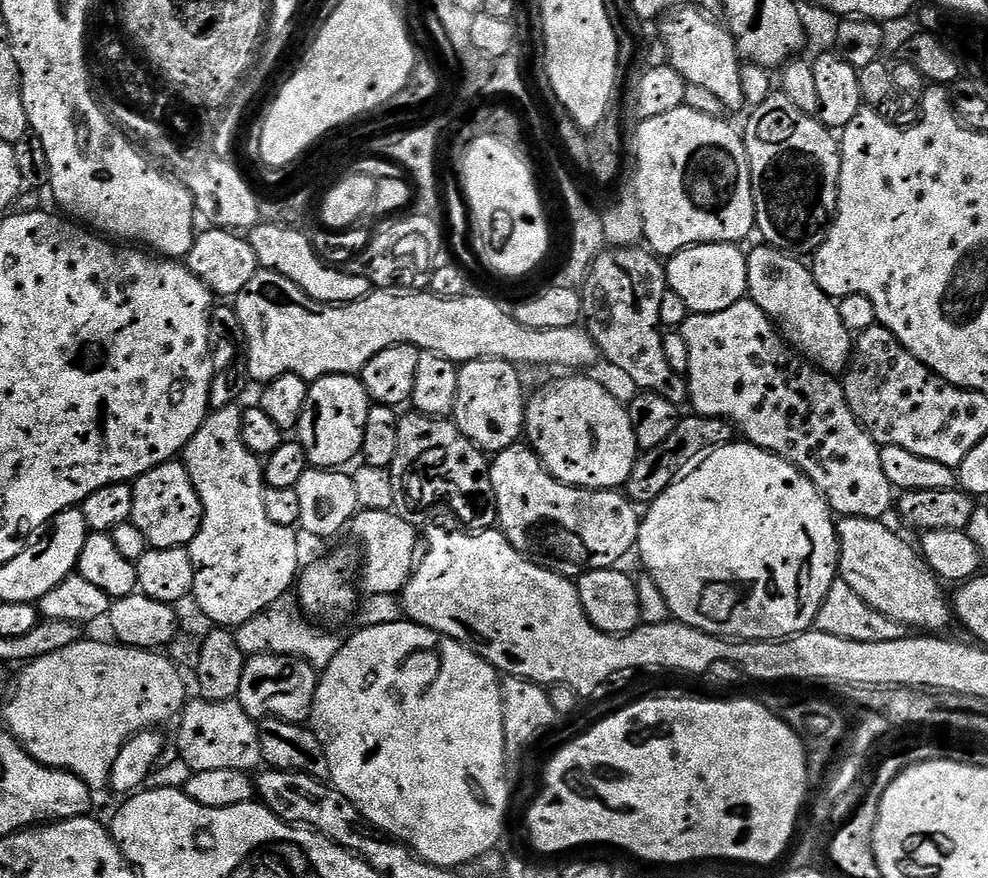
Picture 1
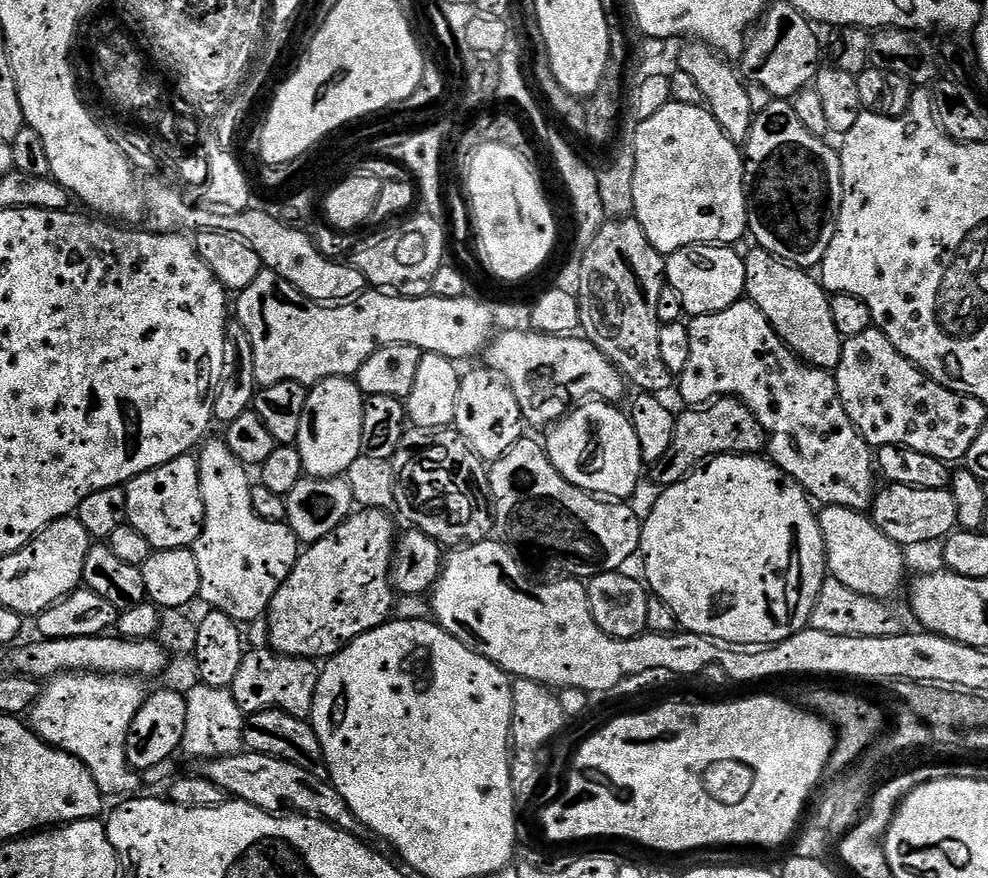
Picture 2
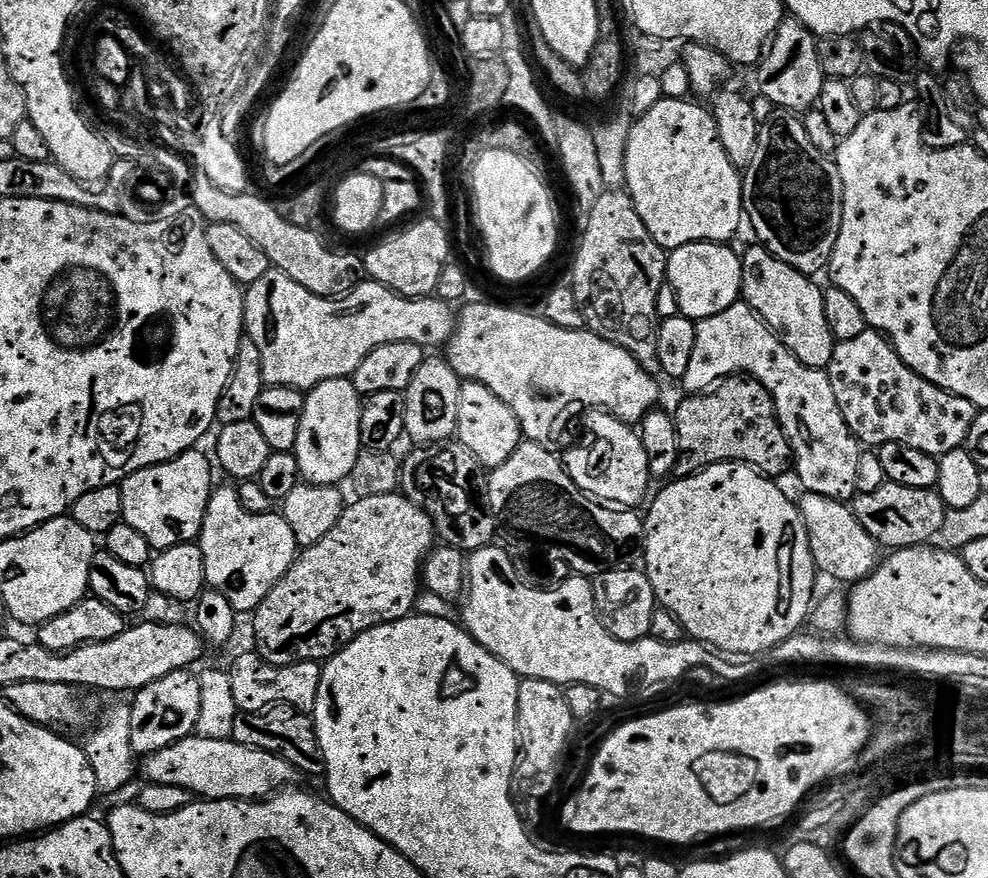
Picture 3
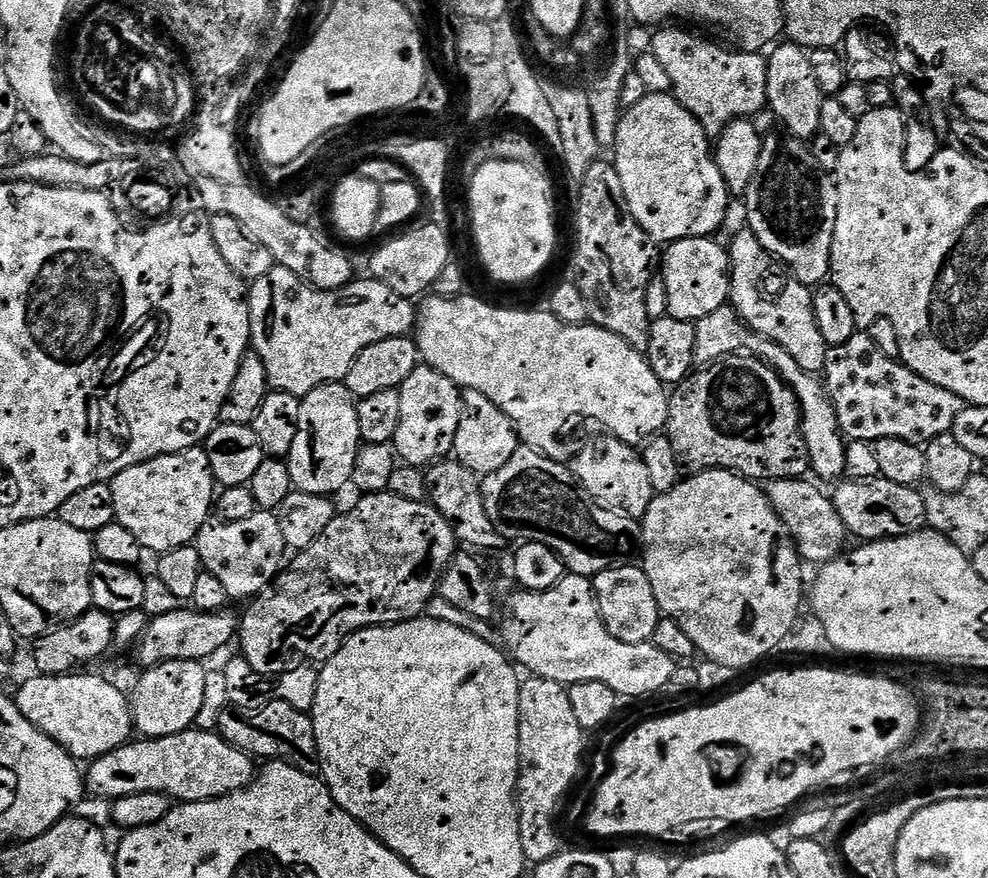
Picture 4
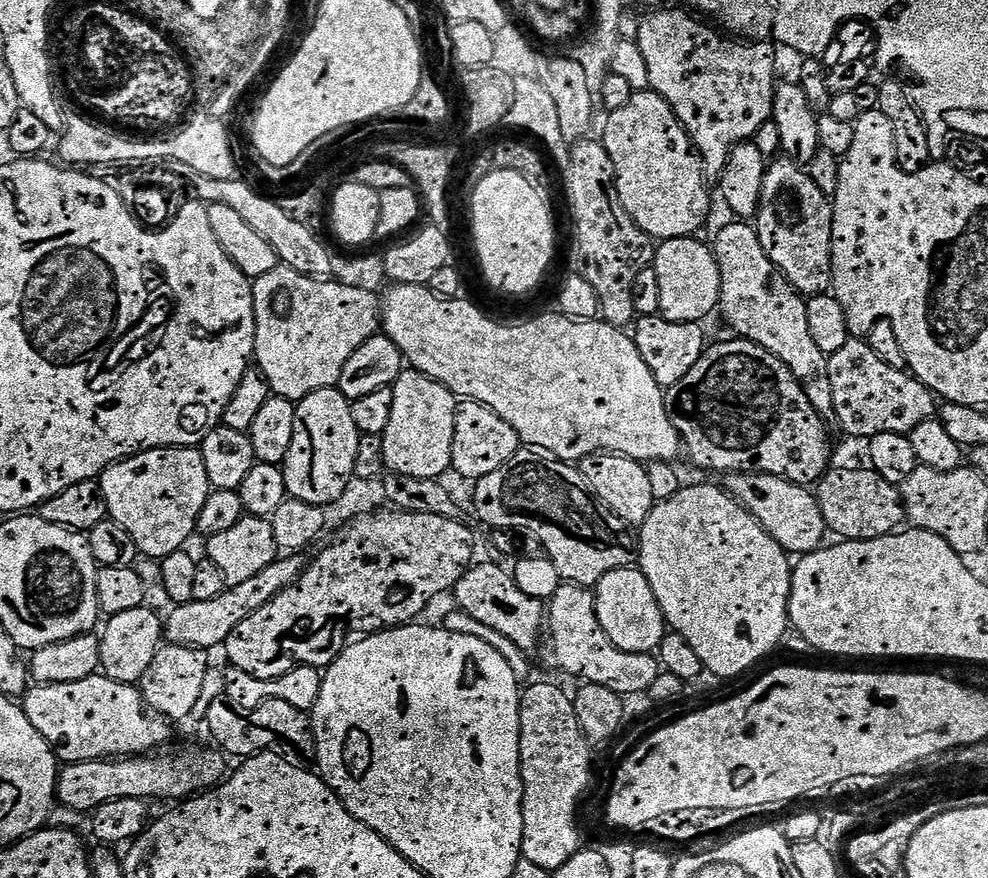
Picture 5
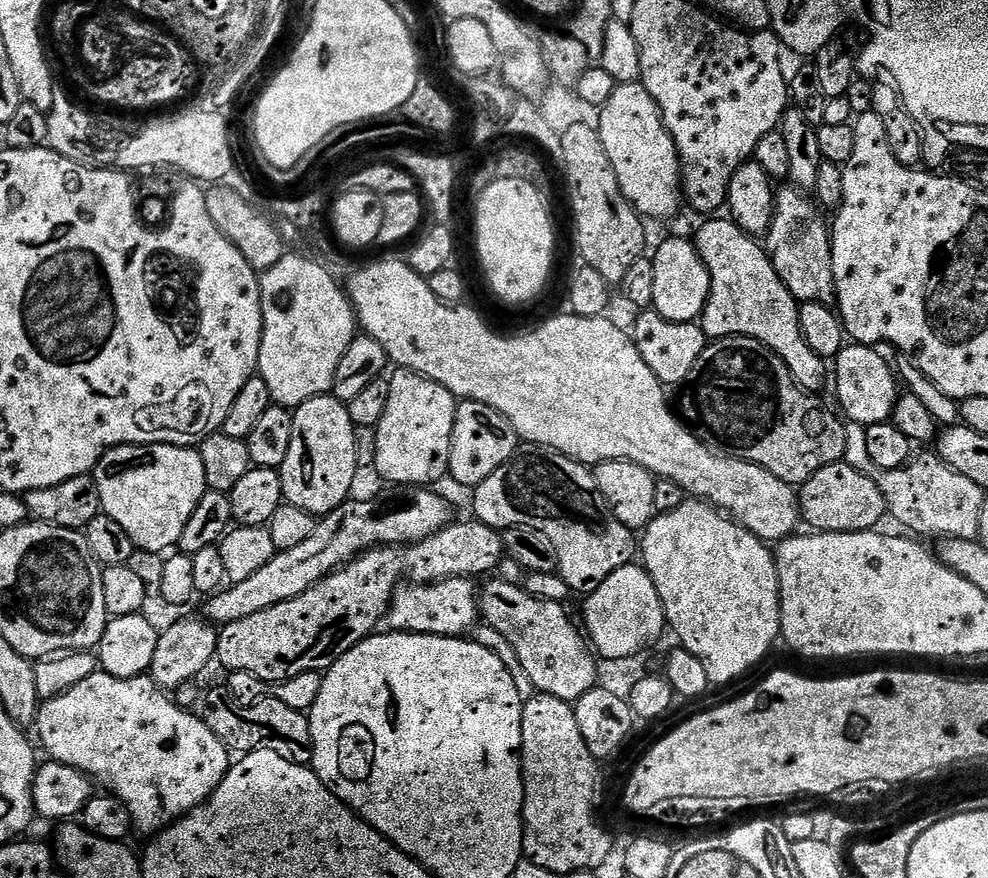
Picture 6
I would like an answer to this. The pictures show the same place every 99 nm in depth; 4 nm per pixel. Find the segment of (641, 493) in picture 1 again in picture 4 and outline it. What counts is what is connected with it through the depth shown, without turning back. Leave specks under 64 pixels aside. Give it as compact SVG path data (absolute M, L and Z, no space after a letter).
M725 356L703 370L693 371L675 385L668 398L666 435L681 465L685 469L692 468L688 470L724 468L728 472L739 472L753 482L799 480L810 472L806 442L800 429L800 403L796 391L766 361L756 356Z

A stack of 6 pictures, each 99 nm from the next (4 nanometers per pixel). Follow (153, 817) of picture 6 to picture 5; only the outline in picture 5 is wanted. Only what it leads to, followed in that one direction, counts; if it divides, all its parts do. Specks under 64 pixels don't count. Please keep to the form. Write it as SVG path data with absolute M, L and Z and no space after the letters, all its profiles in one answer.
M97 674L82 678L82 682L62 682L29 687L22 700L26 718L46 738L46 742L64 762L78 760L106 760L155 753L172 736L173 725L148 707L143 694L135 684L114 682L109 676Z

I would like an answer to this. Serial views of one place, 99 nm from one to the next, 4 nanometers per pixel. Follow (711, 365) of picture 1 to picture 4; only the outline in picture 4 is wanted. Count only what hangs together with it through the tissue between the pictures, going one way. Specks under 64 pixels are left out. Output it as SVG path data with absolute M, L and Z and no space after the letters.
M731 306L714 310L714 314L706 314L706 318L695 321L696 337L694 338L695 363L700 366L713 364L715 360L723 360L725 356L747 354L766 361L778 375L796 391L800 403L800 429L806 442L808 462L813 473L817 472L824 480L836 482L845 475L844 467L848 464L848 456L844 453L846 437L838 426L838 418L834 414L834 406L828 397L819 375L802 370L782 346L778 346L765 336L759 336L753 328L749 328L744 320Z

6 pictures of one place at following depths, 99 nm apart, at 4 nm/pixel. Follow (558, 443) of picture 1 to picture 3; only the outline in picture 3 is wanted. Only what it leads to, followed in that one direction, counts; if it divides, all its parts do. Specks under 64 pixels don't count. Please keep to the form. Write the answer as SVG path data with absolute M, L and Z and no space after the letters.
M592 410L585 416L588 417L584 420L584 428L588 433L581 438L580 444L562 456L570 478L583 492L605 505L619 506L624 510L639 509L639 504L643 505L650 496L646 450L639 431L603 410Z

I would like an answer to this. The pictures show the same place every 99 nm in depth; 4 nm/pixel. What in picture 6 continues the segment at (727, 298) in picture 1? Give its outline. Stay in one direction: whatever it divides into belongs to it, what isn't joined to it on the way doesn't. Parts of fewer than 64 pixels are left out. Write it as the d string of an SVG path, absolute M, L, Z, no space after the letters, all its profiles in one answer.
M672 236L664 240L650 256L654 266L654 302L652 308L662 318L674 323L693 323L704 315L704 307L710 294L710 274L704 259L698 254L691 239Z

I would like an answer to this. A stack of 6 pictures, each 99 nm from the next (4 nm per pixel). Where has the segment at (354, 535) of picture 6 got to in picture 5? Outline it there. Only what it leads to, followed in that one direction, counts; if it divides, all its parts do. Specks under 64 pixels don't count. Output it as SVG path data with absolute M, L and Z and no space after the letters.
M296 554L281 555L273 564L266 566L262 574L254 574L254 578L242 582L242 586L225 587L224 592L218 594L218 598L192 600L188 604L175 605L163 621L163 635L167 643L205 650L219 649L226 642L226 638L230 638L234 626L246 622L246 618L254 614L254 610L262 610L266 602L270 602L283 588L289 588L300 577L306 567L305 561L300 559Z

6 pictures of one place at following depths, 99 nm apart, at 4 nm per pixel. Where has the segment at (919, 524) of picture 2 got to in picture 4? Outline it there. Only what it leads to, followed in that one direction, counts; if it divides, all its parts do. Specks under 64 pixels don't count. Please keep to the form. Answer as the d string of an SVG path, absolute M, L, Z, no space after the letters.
M845 479L835 485L836 493L833 491L830 499L838 510L838 518L842 518L845 529L851 535L853 532L860 542L890 540L893 536L909 536L925 531L928 519L923 495L915 487L903 488L898 482L875 479Z

